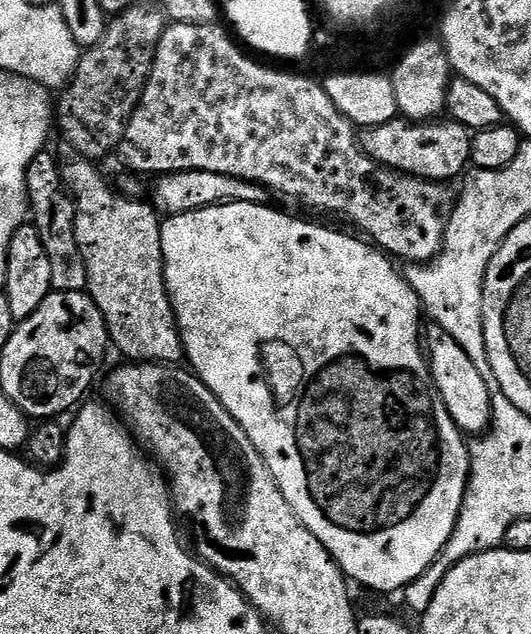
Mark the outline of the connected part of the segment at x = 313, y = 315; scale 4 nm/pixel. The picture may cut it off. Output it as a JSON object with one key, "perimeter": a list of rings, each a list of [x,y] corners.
{"perimeter":[[[231,202],[163,219],[160,231],[164,283],[180,325],[187,365],[208,385],[210,392],[218,396],[226,412],[238,420],[254,448],[258,448],[262,460],[266,460],[282,496],[286,496],[298,520],[302,520],[302,524],[306,524],[306,528],[310,528],[316,539],[332,553],[333,560],[345,575],[353,583],[361,582],[372,590],[403,591],[414,579],[422,576],[426,568],[430,568],[434,559],[444,551],[446,540],[450,540],[464,493],[468,490],[470,457],[469,443],[454,424],[450,412],[446,412],[446,404],[434,384],[432,373],[428,371],[428,360],[422,349],[420,297],[410,288],[407,277],[392,267],[393,259],[375,245],[359,237],[351,238],[348,234],[303,222],[300,218],[291,218],[270,207],[268,204]]]}

